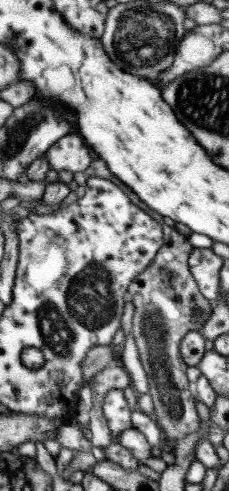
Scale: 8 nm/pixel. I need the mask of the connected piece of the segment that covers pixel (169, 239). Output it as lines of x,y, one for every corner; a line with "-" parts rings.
101,158
93,159
85,171
77,171
73,173
73,177
80,188
83,188
92,177
112,181
128,194
129,199
139,209
149,213
163,226
164,236
161,248
148,268
139,273
135,281
129,285
128,295
132,297
134,304
132,333
139,350
139,359
149,377
149,394
155,405
152,418
162,431
164,440
162,449
167,453
173,453
177,441
197,431
200,427
199,421
202,421
195,409
194,391
187,377
187,363
183,362
183,357
181,357
181,342
187,333
201,330
213,309
210,307
210,301
200,293
190,272
188,260
190,252
194,249
193,245
188,237
181,235
176,228
165,227
164,217
154,212
127,185
119,181

